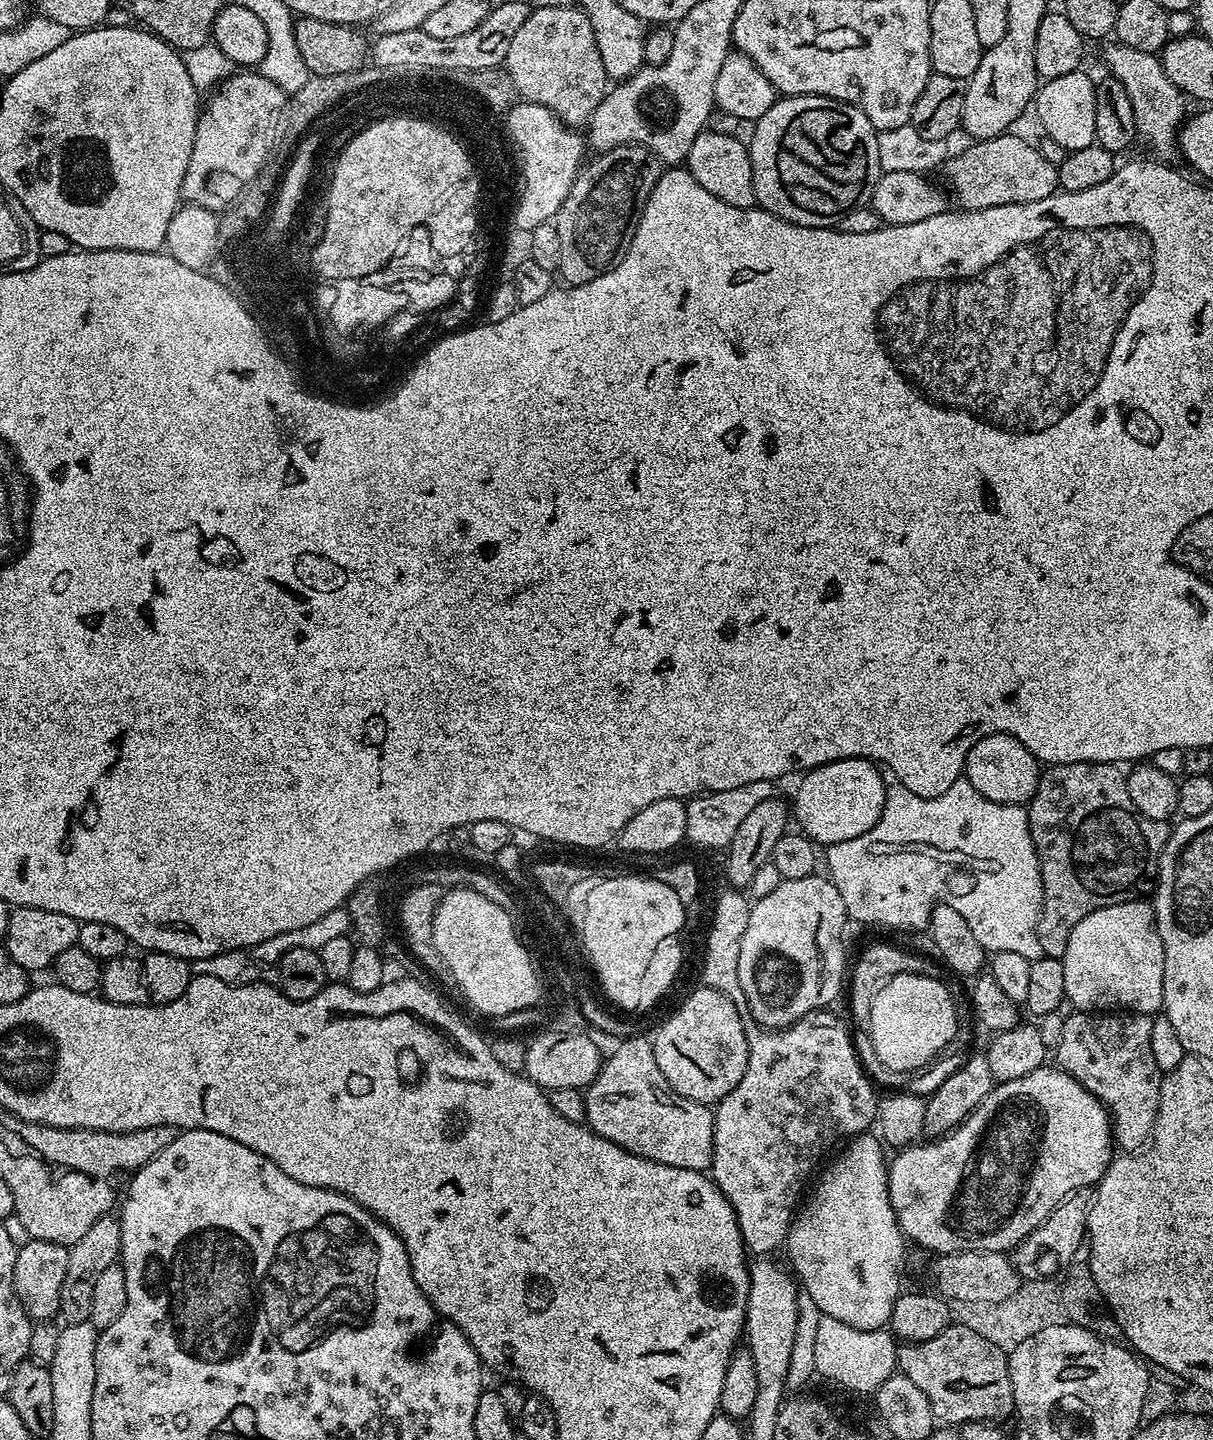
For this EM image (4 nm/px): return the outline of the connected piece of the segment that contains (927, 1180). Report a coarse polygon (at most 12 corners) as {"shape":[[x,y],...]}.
{"shape":[[1059,1066],[901,1148],[888,1197],[933,1253],[1003,1252],[1114,1159]]}

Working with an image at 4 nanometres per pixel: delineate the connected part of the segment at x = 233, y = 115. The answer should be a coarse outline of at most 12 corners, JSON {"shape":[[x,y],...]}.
{"shape":[[221,80],[196,118],[182,196],[219,213],[270,160],[286,94]]}

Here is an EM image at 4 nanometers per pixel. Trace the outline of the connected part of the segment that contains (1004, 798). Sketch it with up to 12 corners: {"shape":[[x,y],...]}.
{"shape":[[999,732],[968,751],[962,776],[990,802],[1036,797],[1041,761]]}

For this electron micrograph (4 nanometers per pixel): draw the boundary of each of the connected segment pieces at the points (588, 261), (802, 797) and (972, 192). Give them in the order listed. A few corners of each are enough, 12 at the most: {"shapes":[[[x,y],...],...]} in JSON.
{"shapes":[[[641,144],[581,167],[554,221],[558,276],[626,258],[662,171]],[[863,756],[807,769],[792,812],[817,846],[880,821],[885,773]],[[1012,135],[943,165],[961,209],[1042,202],[1057,165]]]}

